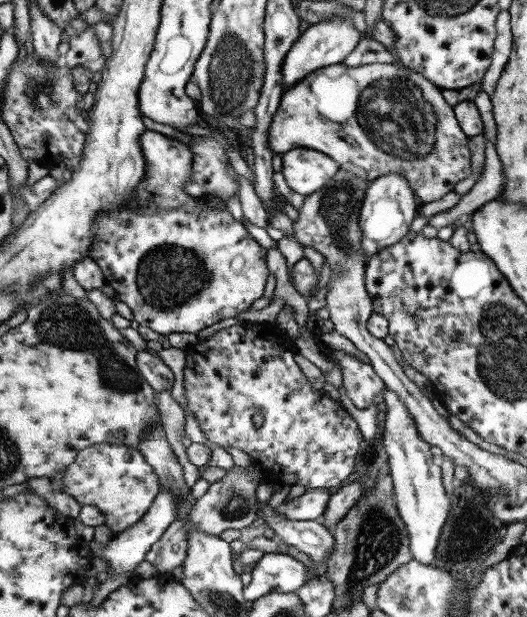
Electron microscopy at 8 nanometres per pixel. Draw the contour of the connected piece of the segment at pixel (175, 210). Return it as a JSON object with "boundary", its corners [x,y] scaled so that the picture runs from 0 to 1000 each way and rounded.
{"boundary":[[[275,211],[268,219],[264,220],[264,232],[266,240],[269,246],[269,253],[273,258],[273,280],[264,290],[264,297],[260,297],[258,306],[252,308],[252,318],[249,318],[249,324],[245,327],[237,327],[237,331],[230,331],[228,335],[216,335],[216,339],[205,339],[205,342],[188,342],[188,347],[176,353],[176,387],[175,391],[175,400],[171,400],[171,407],[167,407],[167,417],[173,418],[194,439],[195,449],[197,449],[197,459],[205,460],[211,468],[214,468],[214,481],[226,483],[230,489],[241,494],[241,498],[249,504],[249,511],[252,512],[250,517],[256,517],[260,520],[262,527],[268,527],[268,530],[283,530],[287,536],[294,536],[294,540],[304,540],[306,543],[317,545],[321,540],[368,540],[372,543],[381,543],[387,538],[393,538],[395,535],[404,533],[408,528],[416,528],[419,525],[427,525],[431,517],[442,515],[450,512],[457,504],[465,504],[469,499],[474,499],[480,488],[486,485],[491,485],[491,481],[497,480],[501,462],[503,462],[503,452],[507,449],[507,444],[510,442],[509,433],[505,431],[505,404],[501,400],[495,400],[484,389],[476,386],[476,381],[469,376],[469,371],[461,368],[461,363],[455,360],[450,360],[442,357],[442,352],[433,345],[433,342],[425,339],[404,339],[402,335],[385,334],[381,332],[381,337],[372,337],[370,323],[366,319],[353,316],[345,310],[345,301],[349,297],[362,295],[362,288],[359,288],[359,280],[362,280],[362,246],[359,246],[357,238],[353,233],[347,233],[345,230],[340,230],[340,227],[332,227],[330,224],[317,222],[309,217],[304,217],[302,214],[294,214],[290,211]]]}

